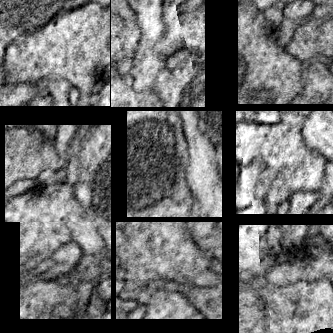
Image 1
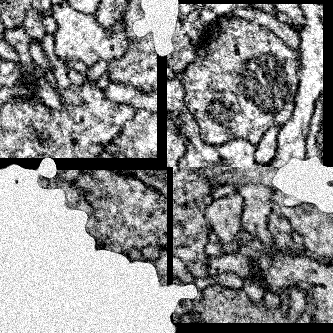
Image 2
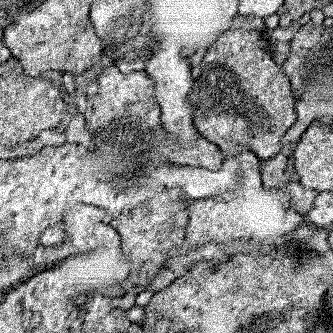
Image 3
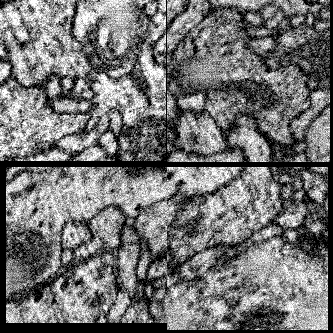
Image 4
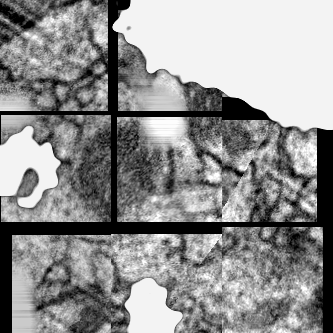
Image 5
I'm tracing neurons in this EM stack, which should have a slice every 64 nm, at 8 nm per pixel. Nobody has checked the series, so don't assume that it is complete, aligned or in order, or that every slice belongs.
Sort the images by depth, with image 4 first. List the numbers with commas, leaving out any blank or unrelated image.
4, 3, 5, 2, 1

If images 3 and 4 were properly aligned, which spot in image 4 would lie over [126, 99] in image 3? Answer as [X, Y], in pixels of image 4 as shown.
[119, 100]

